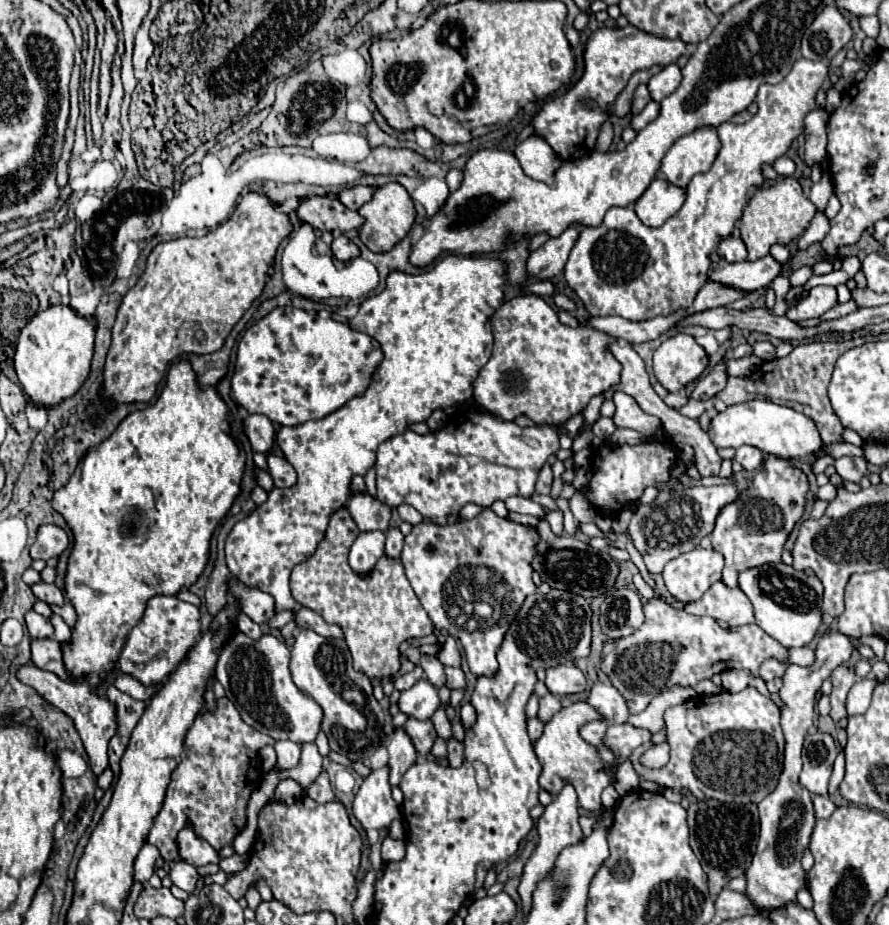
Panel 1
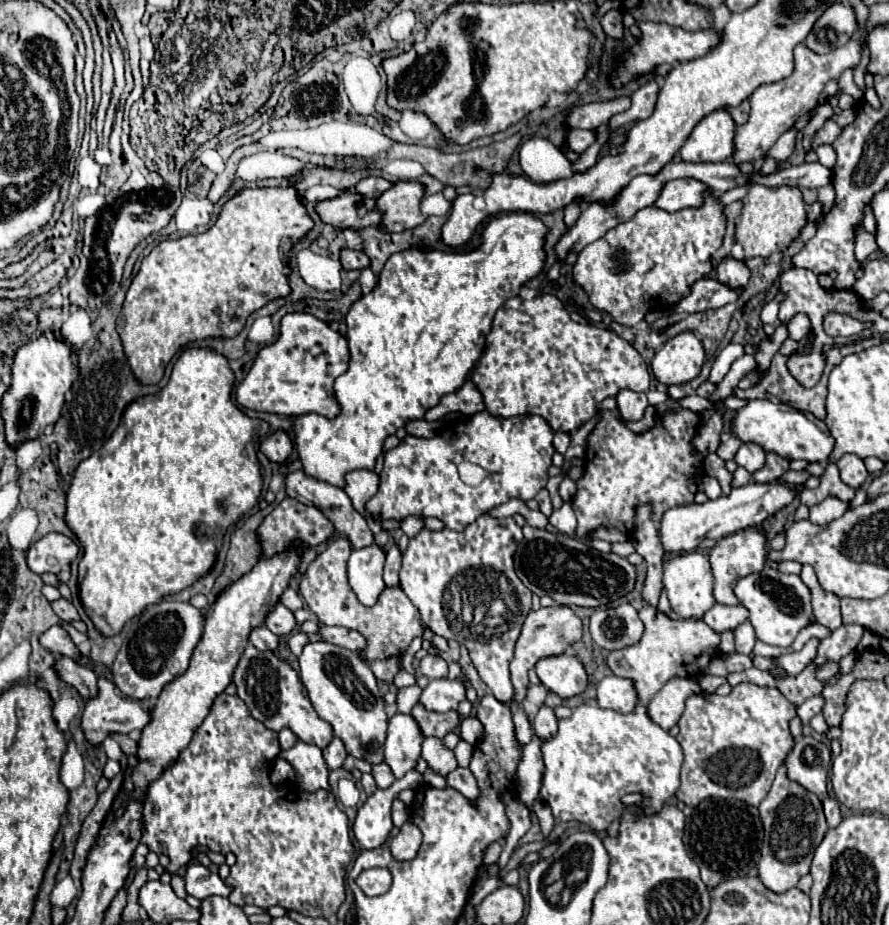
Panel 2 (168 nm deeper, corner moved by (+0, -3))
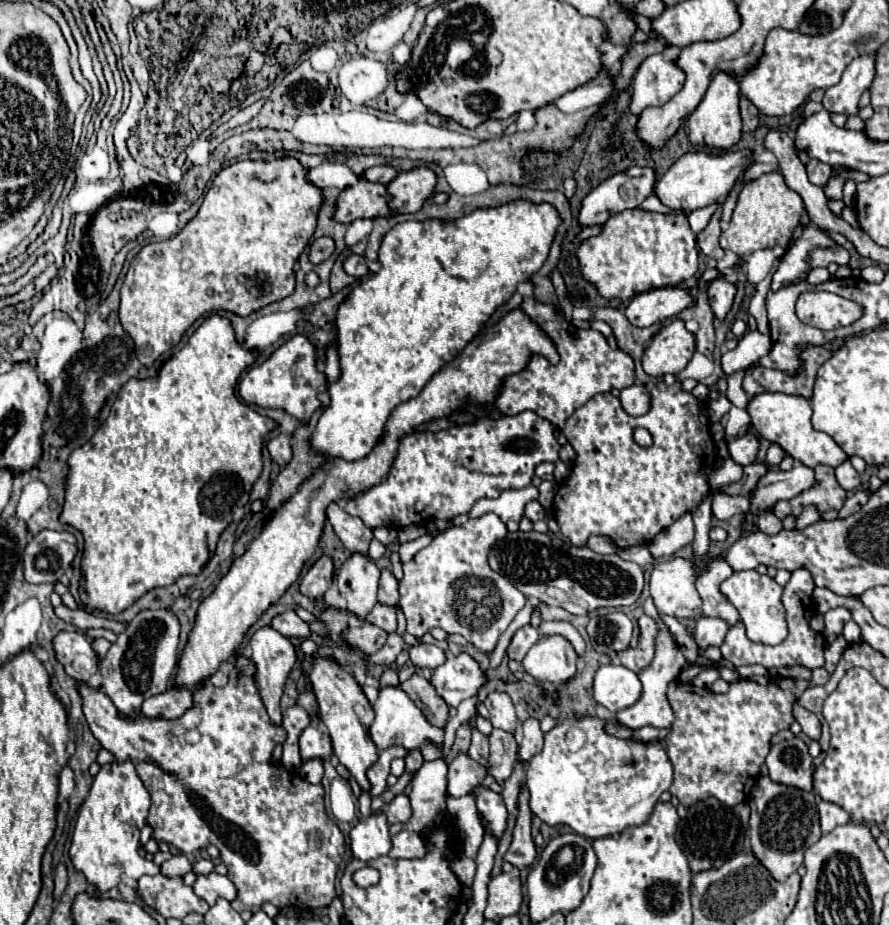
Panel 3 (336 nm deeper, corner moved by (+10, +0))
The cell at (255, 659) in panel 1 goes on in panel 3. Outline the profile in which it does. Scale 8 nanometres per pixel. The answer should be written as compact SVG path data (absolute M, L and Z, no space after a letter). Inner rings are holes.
M316 726L304 728L300 734L300 754L302 754L302 760L310 760L310 758L328 760L332 754L330 736Z

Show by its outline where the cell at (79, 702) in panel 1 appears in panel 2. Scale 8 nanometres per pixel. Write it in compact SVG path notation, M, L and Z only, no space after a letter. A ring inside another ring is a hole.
M106 675L98 677L98 697L86 701L86 707L82 713L82 729L86 733L86 739L92 745L100 745L110 733L142 731L148 723L150 723L150 709L144 709L140 703L118 695L114 683Z

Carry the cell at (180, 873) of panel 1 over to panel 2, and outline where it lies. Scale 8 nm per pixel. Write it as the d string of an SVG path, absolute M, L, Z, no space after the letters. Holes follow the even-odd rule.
M190 865L186 869L184 881L186 881L186 891L200 901L206 897L212 897L212 895L228 897L232 891L232 887L228 887L224 883L224 879L220 879L220 875L210 873L208 867L204 867L204 865Z

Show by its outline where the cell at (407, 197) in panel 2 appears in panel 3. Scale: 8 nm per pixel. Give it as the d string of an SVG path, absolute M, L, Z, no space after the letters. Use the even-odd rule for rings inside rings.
M414 168L400 172L388 186L388 208L392 214L414 214L422 208L424 200L432 196L436 174L430 168Z

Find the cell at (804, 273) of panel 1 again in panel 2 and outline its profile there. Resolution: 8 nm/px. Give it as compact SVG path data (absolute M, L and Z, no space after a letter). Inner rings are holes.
M776 293L776 297L768 303L768 305L764 305L764 309L762 309L762 323L778 323L778 305L780 305L780 301L782 301L782 293Z

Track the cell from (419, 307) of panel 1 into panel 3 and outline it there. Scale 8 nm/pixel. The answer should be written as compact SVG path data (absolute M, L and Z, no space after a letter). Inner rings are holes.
M512 202L512 204L504 204L498 208L488 208L488 210L474 210L472 214L456 220L456 222L448 222L442 224L440 220L426 220L426 222L402 222L396 224L382 242L380 254L378 254L378 262L382 264L382 268L372 274L366 282L360 282L348 296L346 300L340 304L338 314L336 314L336 328L338 328L338 358L340 358L340 378L336 382L330 384L328 394L330 394L330 404L324 406L318 424L310 436L310 448L314 454L320 454L324 458L344 458L346 462L354 462L360 458L366 458L372 448L376 446L376 442L382 438L384 426L392 414L392 410L402 404L408 402L412 398L416 398L416 394L420 394L420 390L426 386L426 382L432 378L432 374L436 374L436 370L440 370L444 364L452 362L452 358L456 358L456 354L460 354L460 350L464 350L464 346L468 346L468 342L480 332L480 328L484 326L484 322L494 314L494 310L502 304L506 304L510 300L510 296L516 292L516 286L524 280L530 280L530 276L534 276L544 260L548 258L548 250L550 244L554 240L554 232L560 224L558 212L554 210L554 206L550 204L530 204L530 202Z

